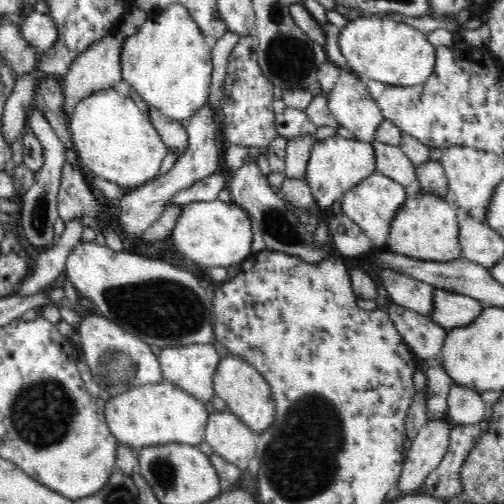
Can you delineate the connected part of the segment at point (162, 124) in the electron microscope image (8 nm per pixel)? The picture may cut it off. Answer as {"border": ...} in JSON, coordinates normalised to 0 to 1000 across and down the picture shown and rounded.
{"border":[[[296,210],[296,236],[302,242],[302,248],[308,252],[308,258],[313,262],[313,268],[319,272],[319,278],[325,282],[325,288],[331,290],[335,302],[347,302],[357,313],[369,298],[373,298],[373,266],[369,254],[361,250],[357,240],[345,240],[333,230],[323,230],[310,214]]]}

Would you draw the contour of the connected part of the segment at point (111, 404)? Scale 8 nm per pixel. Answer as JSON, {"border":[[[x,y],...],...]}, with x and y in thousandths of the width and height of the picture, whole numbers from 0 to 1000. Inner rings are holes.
{"border":[[[333,754],[264,768],[220,786],[208,800],[202,798],[202,806],[206,831],[214,835],[214,855],[222,855],[232,879],[246,879],[266,895],[278,897],[286,887],[333,879],[389,885],[405,873],[415,825],[409,806]]]}

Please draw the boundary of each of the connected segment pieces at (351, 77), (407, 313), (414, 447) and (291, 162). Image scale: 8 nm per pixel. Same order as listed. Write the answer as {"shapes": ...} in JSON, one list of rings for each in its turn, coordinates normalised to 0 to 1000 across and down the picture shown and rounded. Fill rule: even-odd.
{"shapes":[[[[677,139],[671,159],[667,159],[667,171],[651,183],[649,206],[673,250],[702,264],[704,276],[726,284],[738,284],[744,278],[746,258],[762,234],[750,206],[734,190],[724,159],[702,145],[690,147]]],[[[782,599],[770,605],[768,621],[823,706],[851,718],[871,710],[887,665],[883,651],[857,635],[857,629],[823,621]]],[[[885,829],[879,833],[851,831],[829,861],[815,871],[813,889],[804,893],[802,925],[788,956],[782,982],[800,982],[810,976],[837,976],[841,952],[877,917],[891,883],[891,857],[897,839]]],[[[623,266],[571,276],[563,339],[567,355],[605,357],[615,302],[629,282]]]]}

